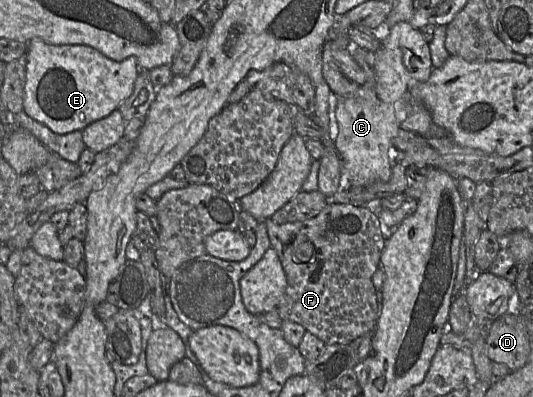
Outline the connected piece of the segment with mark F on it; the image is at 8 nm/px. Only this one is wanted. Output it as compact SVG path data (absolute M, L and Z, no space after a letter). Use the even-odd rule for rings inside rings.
M329 203L317 216L305 221L276 224L268 218L259 222L264 222L271 248L277 252L286 274L287 287L278 306L284 321L300 324L326 344L351 344L360 336L373 334L380 310L372 277L379 267L387 241L386 229L378 212L367 206ZM305 241L314 244L315 252L309 262L302 263L294 256L294 251Z

